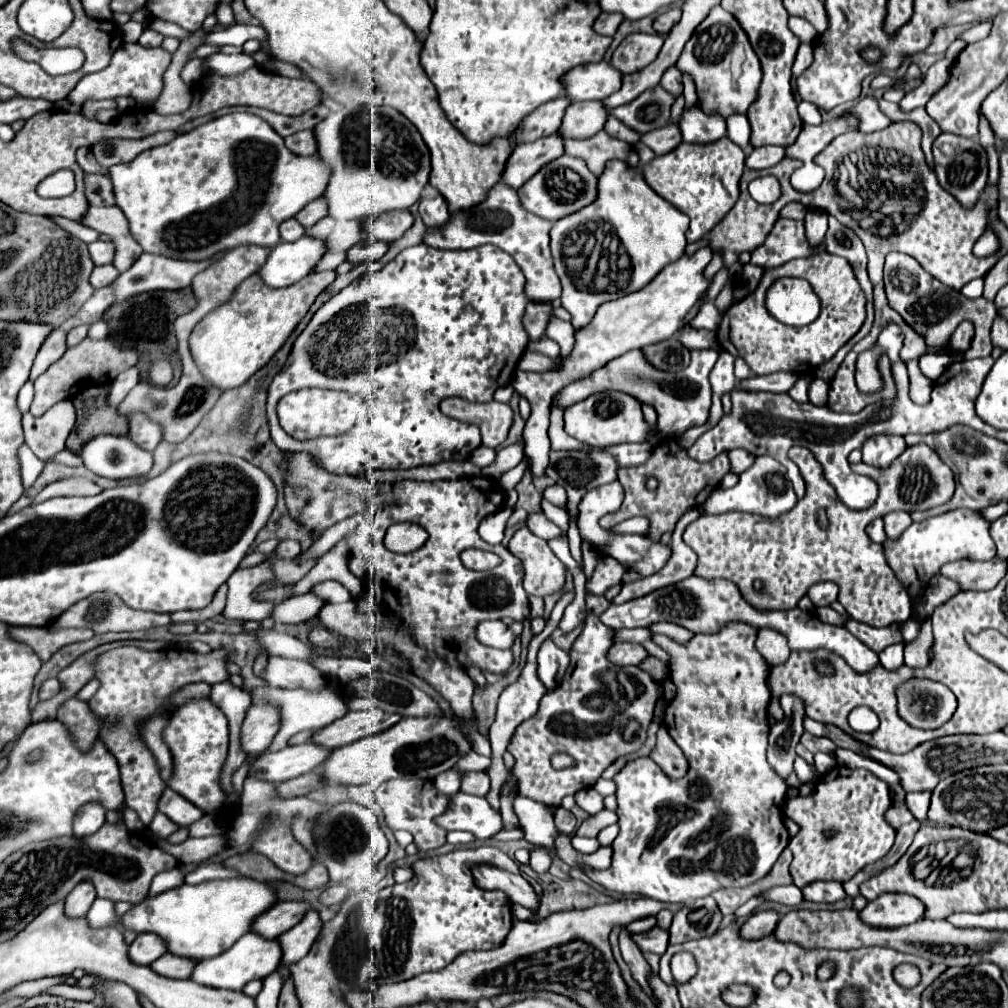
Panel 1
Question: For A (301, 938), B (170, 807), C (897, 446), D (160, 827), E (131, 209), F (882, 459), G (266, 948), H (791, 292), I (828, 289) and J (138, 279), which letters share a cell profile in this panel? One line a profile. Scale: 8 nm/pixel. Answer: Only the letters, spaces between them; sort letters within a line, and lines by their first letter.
A
B
C F
D
E
G
H
I
J

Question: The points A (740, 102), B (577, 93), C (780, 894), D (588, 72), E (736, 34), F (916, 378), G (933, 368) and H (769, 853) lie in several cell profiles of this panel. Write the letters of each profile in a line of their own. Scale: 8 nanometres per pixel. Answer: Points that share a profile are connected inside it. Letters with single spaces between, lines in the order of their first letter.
A E
B D
C
F
G
H

